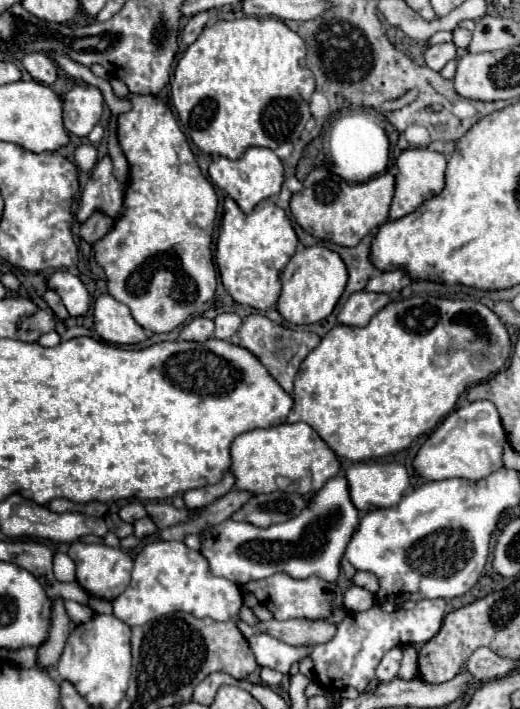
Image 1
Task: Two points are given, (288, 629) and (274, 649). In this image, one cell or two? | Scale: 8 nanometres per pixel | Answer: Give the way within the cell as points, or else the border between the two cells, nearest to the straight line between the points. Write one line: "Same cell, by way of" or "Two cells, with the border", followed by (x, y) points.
Two cells, with the border (275, 638), (282, 640), (287, 644), (313, 646)

